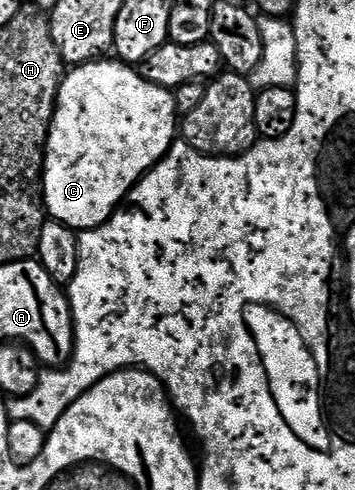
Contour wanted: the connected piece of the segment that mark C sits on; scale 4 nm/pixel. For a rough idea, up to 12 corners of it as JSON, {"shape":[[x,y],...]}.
{"shape":[[98,60],[61,80],[45,208],[99,228],[179,134],[174,91]]}

